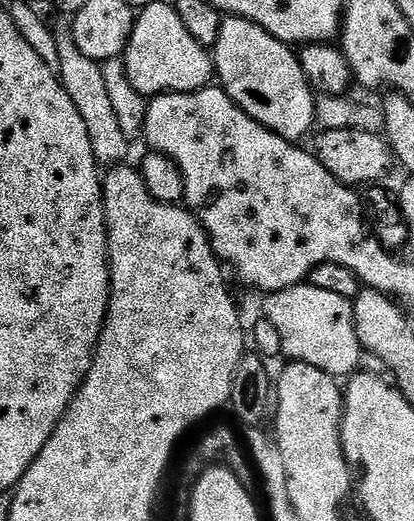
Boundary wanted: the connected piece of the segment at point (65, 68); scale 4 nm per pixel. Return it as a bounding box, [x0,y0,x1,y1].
[56,37,132,168]

